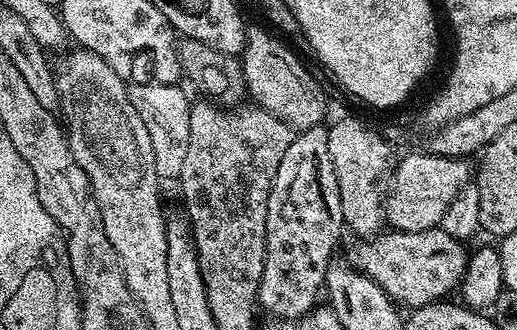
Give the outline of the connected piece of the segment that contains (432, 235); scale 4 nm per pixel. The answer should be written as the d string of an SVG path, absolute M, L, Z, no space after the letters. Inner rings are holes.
M441 226L419 232L386 230L377 236L358 238L350 248L349 263L379 284L395 304L413 310L425 304L439 303L450 291L457 289L466 273L468 248L463 241L452 238Z

